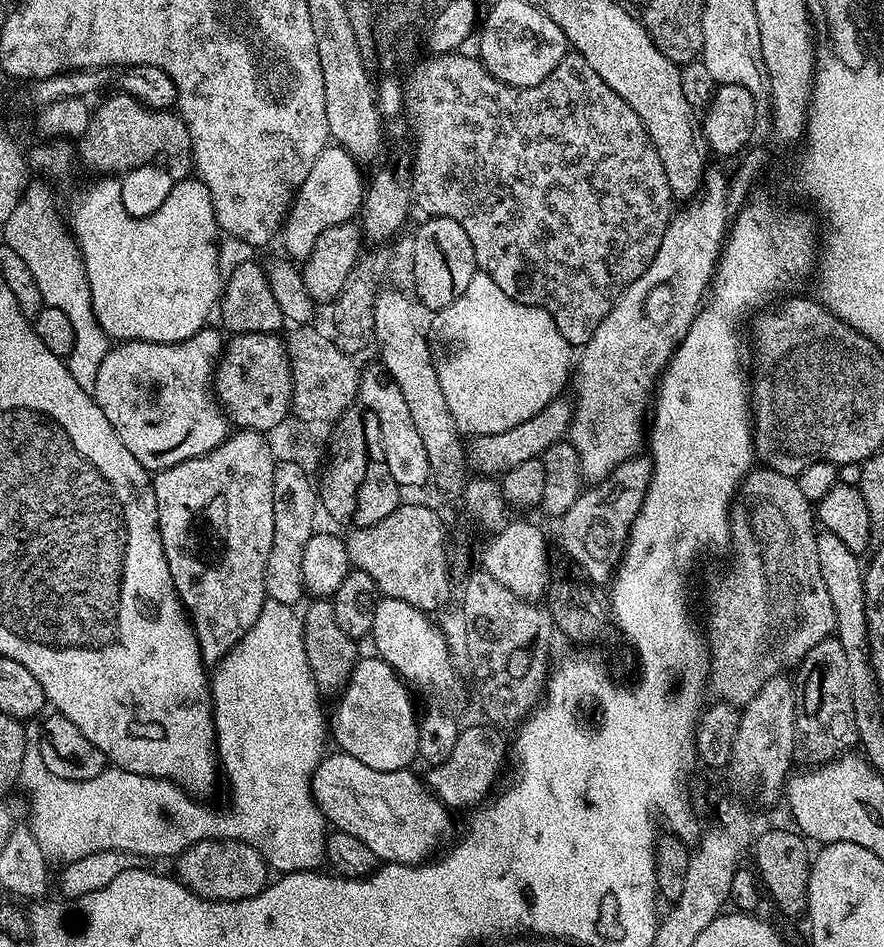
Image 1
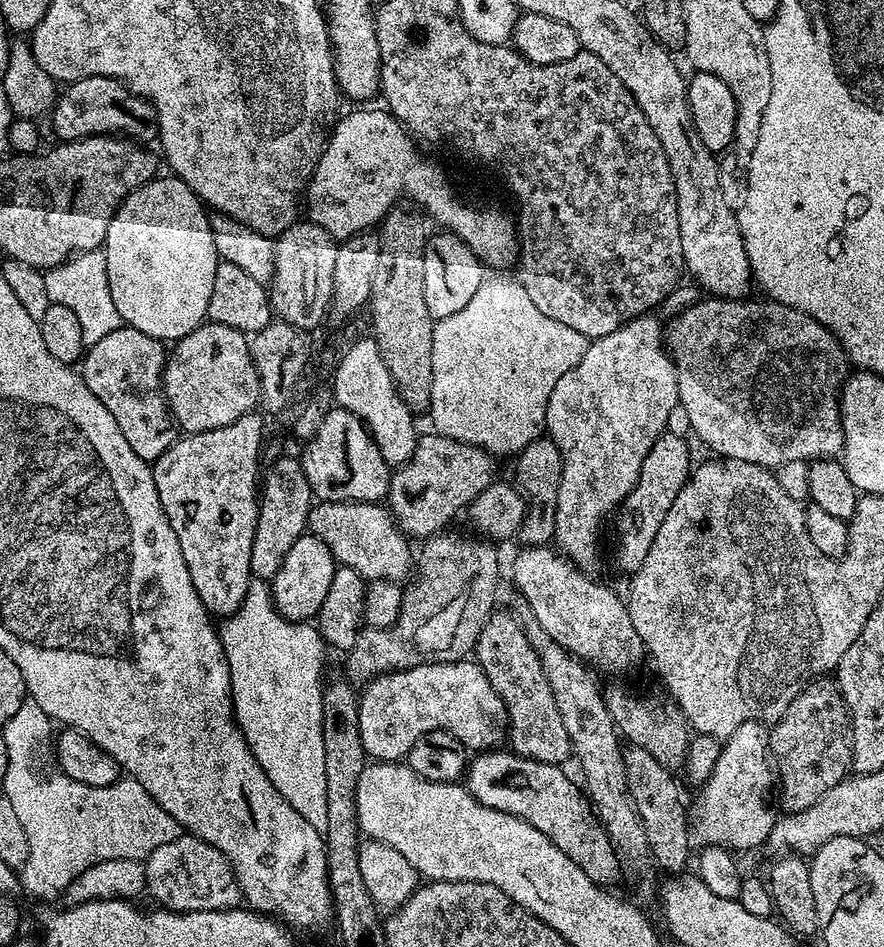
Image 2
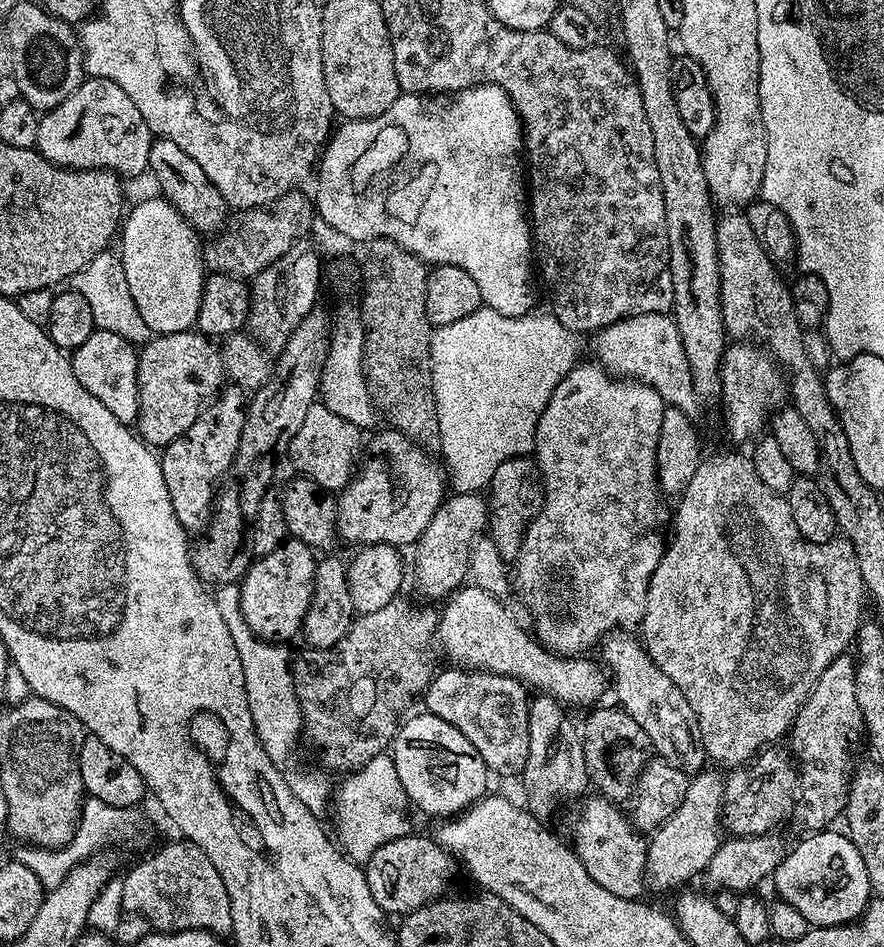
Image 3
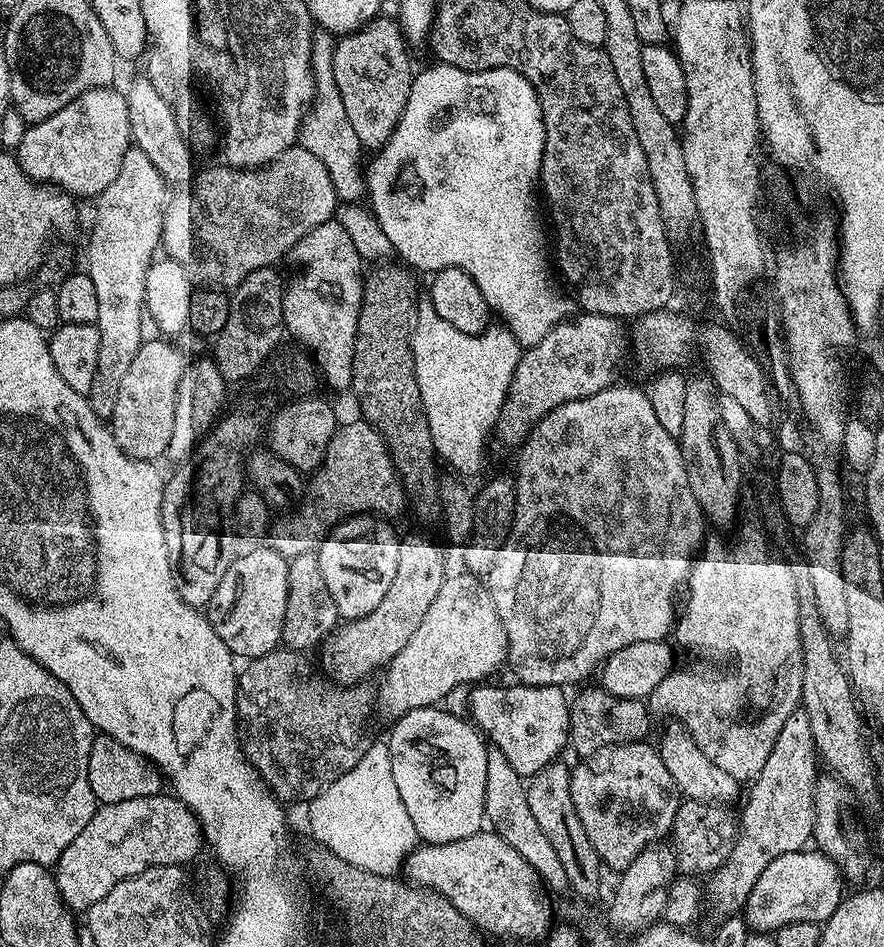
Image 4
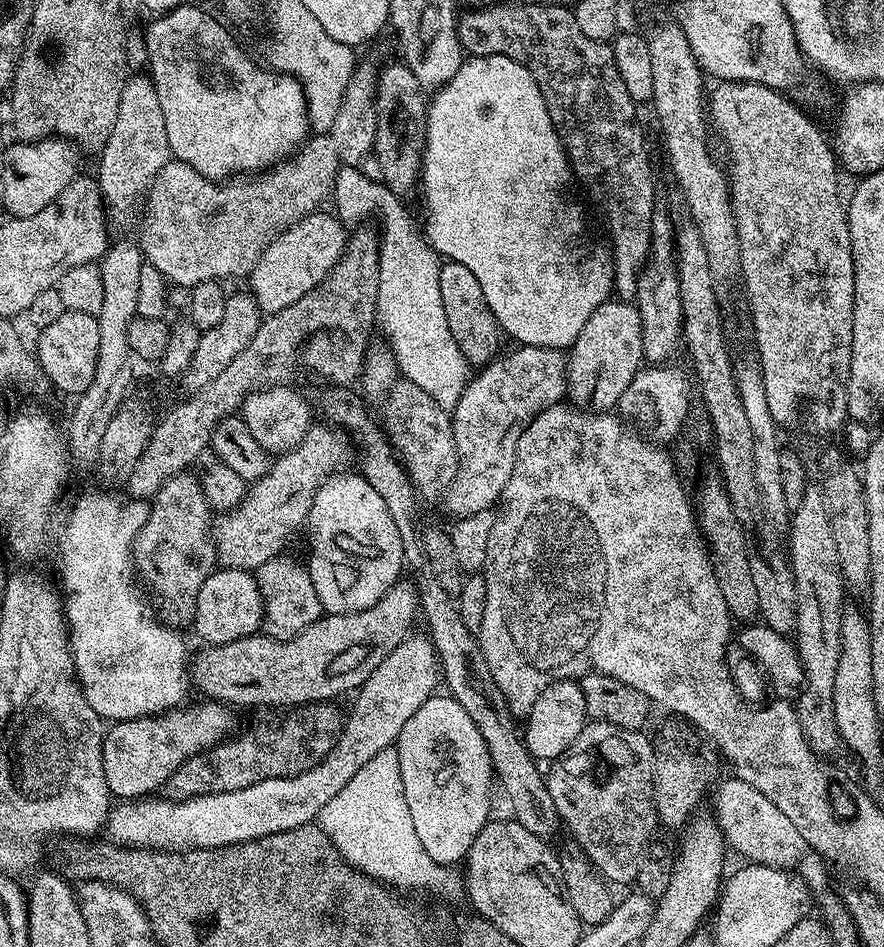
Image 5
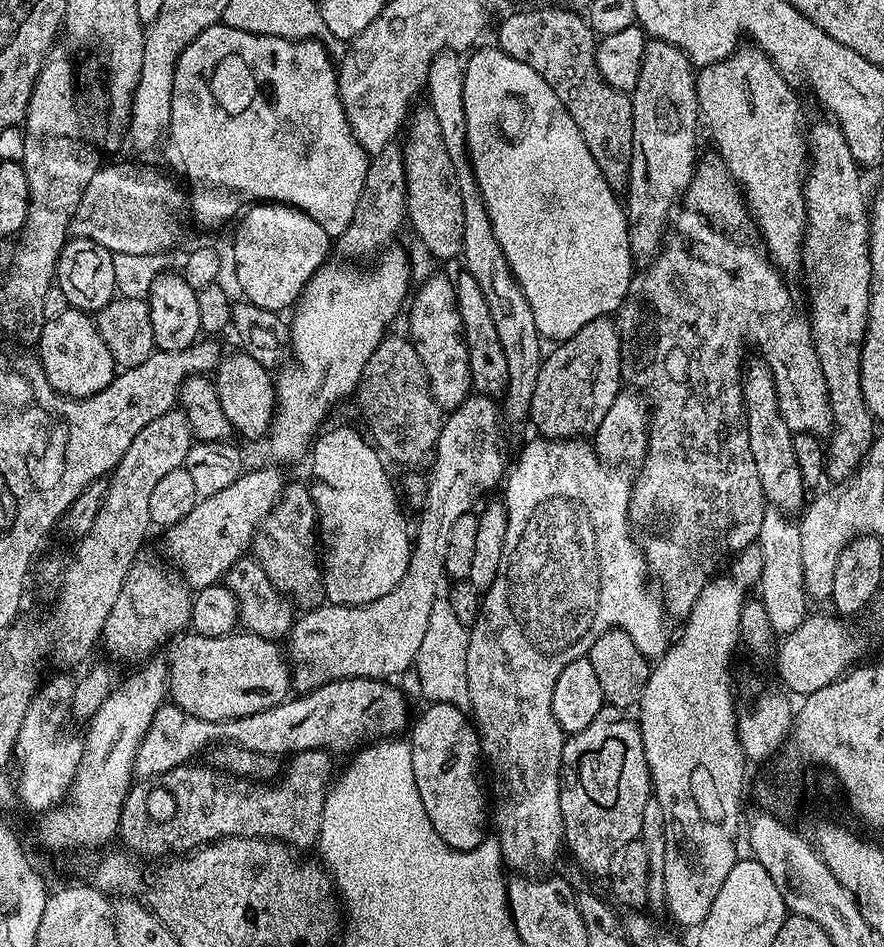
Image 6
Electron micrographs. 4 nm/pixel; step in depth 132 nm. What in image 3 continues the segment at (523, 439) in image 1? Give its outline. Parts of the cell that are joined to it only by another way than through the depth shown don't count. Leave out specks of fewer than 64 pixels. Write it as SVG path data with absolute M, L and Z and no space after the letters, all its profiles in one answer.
M389 427L383 431L377 431L372 440L372 457L359 465L346 487L339 489L336 531L341 541L349 540L360 546L412 546L446 498L446 472L428 457L431 455L425 449L406 438L406 434Z

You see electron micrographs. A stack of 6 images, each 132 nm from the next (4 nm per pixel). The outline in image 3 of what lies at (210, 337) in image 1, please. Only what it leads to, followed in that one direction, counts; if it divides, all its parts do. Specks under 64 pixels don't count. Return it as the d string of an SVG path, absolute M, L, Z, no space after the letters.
M101 328L92 332L90 338L82 342L82 346L73 348L70 352L74 378L78 378L82 387L90 390L90 394L94 394L94 398L98 398L98 402L102 402L102 406L106 406L106 410L118 418L118 422L129 426L135 423L137 414L137 355L137 349L129 340L122 338L122 334Z

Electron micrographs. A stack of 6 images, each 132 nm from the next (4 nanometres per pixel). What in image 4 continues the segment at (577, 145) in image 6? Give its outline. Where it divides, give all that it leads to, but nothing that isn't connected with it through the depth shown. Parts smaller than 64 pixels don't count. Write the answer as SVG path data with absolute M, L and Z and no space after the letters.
M432 62L429 68L424 68L415 73L412 78L412 85L410 86L410 98L406 102L406 106L402 110L402 118L398 122L398 126L394 130L394 134L390 134L390 138L385 142L383 148L379 149L375 153L376 156L372 161L367 161L366 164L366 204L367 207L371 208L374 218L378 218L378 226L382 226L382 231L386 233L386 238L390 238L392 243L392 251L397 257L409 269L417 270L421 268L422 271L428 272L427 274L435 274L441 272L444 268L461 268L463 272L468 272L470 278L474 278L474 282L478 286L478 290L482 290L482 298L486 298L489 309L493 313L496 312L501 316L503 327L508 329L509 334L513 336L522 346L531 346L542 342L542 338L546 338L546 334L550 334L550 330L554 330L554 326L564 323L565 320L569 319L570 313L574 308L573 301L568 300L559 292L558 289L552 285L552 272L553 269L550 267L550 244L544 241L544 228L546 232L546 224L540 221L540 212L536 209L536 196L538 200L538 185L540 183L540 167L542 166L542 150L544 149L544 123L542 122L542 106L538 102L538 94L534 90L534 86L530 86L530 82L522 74L518 74L518 70L513 68L491 68L490 70L478 70L477 72L471 72L470 70L458 70L458 66L450 66L449 64L442 64L439 62Z

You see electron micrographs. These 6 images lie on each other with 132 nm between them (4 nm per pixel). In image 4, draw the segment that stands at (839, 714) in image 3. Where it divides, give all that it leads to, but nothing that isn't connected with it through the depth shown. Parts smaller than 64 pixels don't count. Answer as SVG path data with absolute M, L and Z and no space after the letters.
M797 710L786 718L786 726L778 734L774 742L774 750L770 750L770 758L766 758L766 766L751 781L748 792L748 805L744 808L739 819L734 850L730 850L730 858L722 862L720 868L711 873L708 886L706 884L706 904L717 912L720 918L737 915L743 909L744 904L750 898L750 890L754 890L754 882L762 878L762 870L774 862L774 858L782 858L782 854L801 851L804 843L812 840L814 820L816 818L816 762L818 764L818 753L814 734L810 732L810 718L803 710Z

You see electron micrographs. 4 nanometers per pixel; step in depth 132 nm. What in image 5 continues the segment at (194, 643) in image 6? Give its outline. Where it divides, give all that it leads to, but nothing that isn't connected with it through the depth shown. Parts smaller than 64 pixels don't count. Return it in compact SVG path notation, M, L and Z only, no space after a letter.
M401 578L396 581L374 606L366 610L358 610L350 614L321 615L319 620L315 620L306 630L302 630L294 638L289 640L275 640L273 636L267 634L257 634L238 638L234 642L226 642L219 646L208 646L205 652L195 653L190 664L190 680L201 692L201 697L212 702L219 702L229 706L236 704L253 704L260 708L263 704L269 704L272 708L284 708L282 710L292 710L297 706L319 704L321 702L332 702L335 696L344 696L355 693L378 670L378 665L382 663L382 658L390 654L404 640L408 639L413 631L412 623L418 620L418 609L420 597L416 590L416 585L411 579Z

